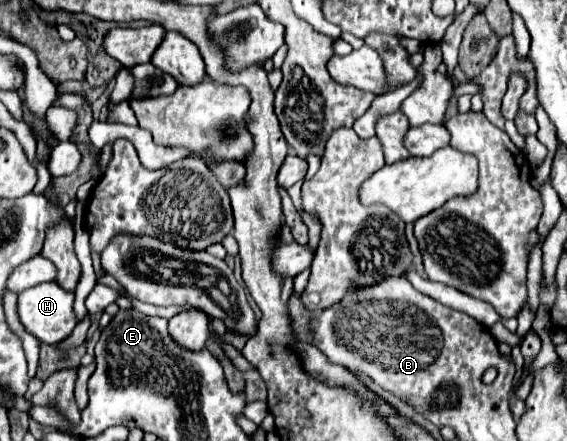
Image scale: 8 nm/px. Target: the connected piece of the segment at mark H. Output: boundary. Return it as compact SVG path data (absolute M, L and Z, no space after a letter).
M45 282L33 288L27 288L19 294L19 318L23 322L23 326L41 342L45 344L59 344L65 338L69 338L69 334L73 332L73 328L77 326L77 318L73 312L73 300L75 294L61 288L57 282Z

